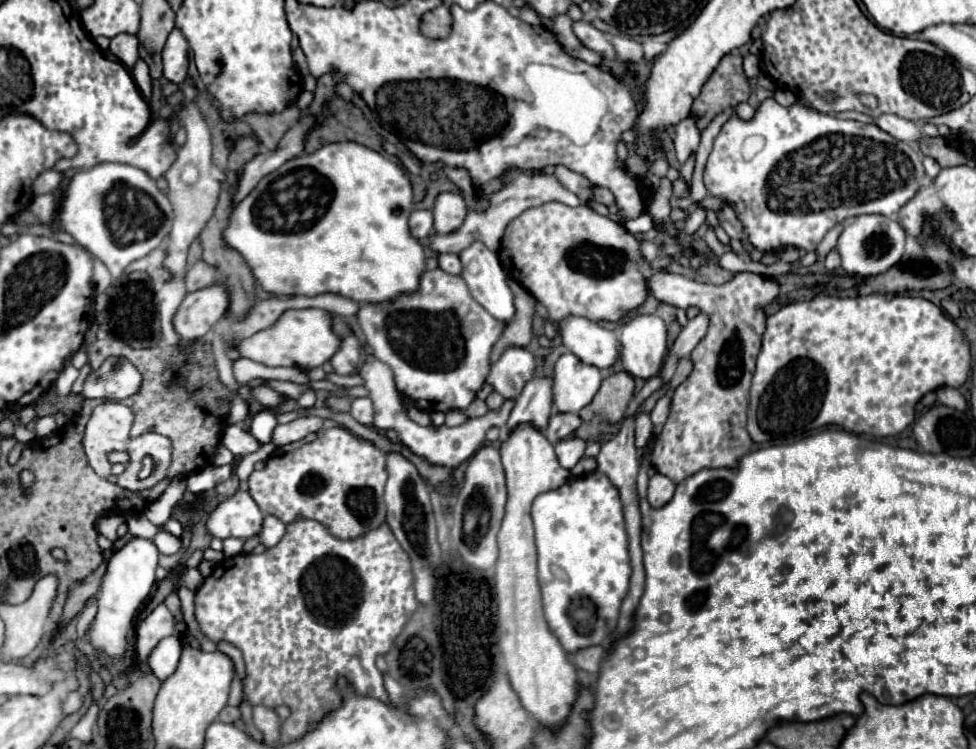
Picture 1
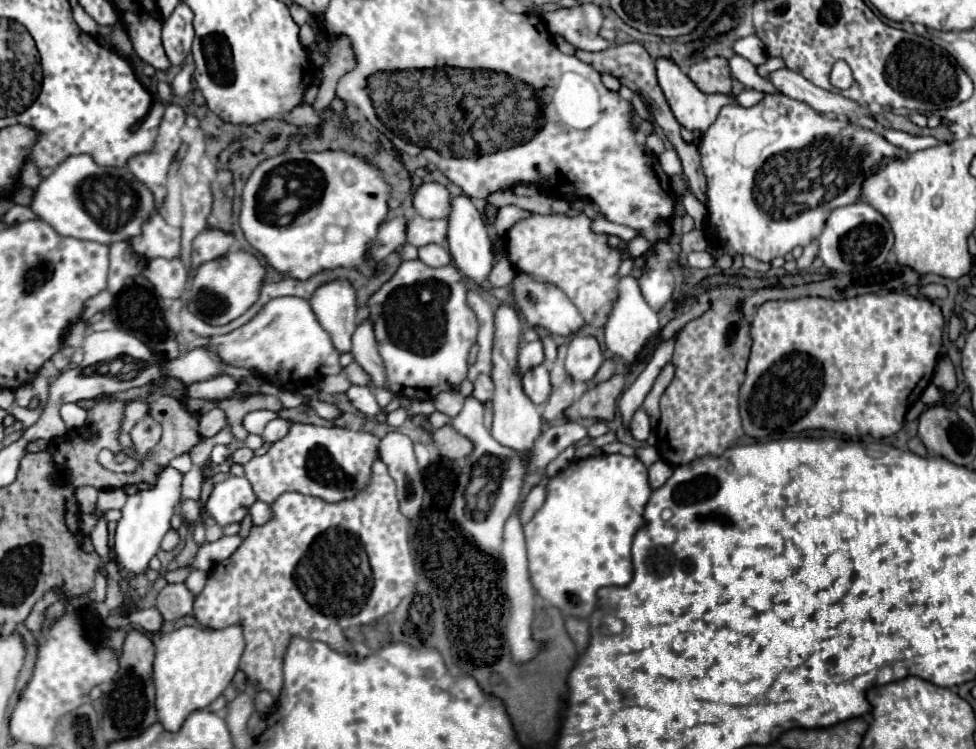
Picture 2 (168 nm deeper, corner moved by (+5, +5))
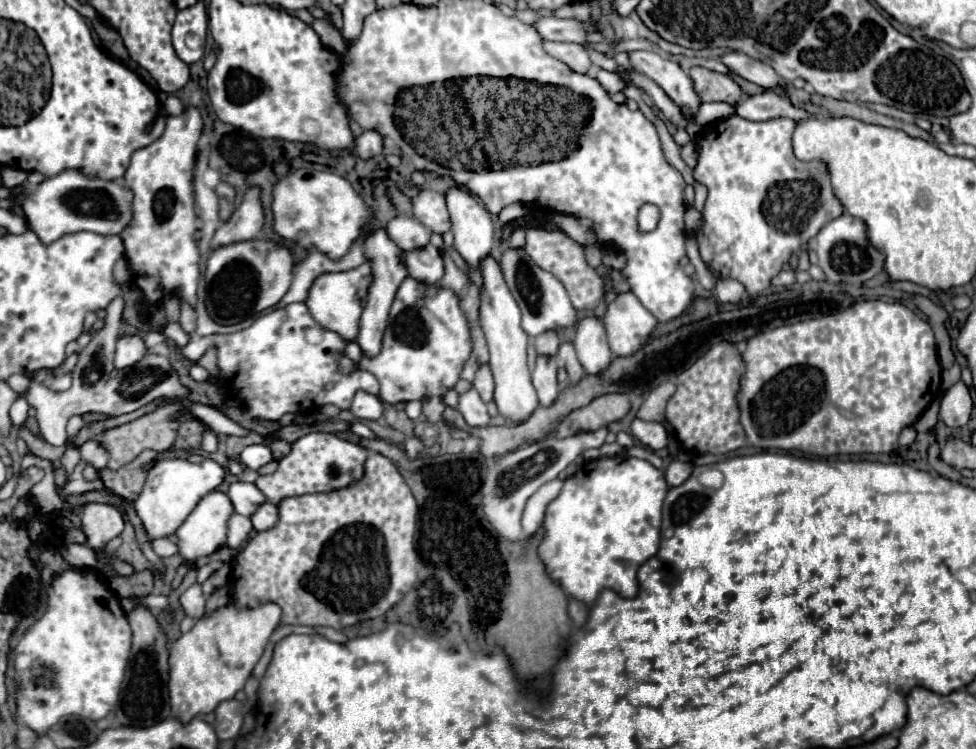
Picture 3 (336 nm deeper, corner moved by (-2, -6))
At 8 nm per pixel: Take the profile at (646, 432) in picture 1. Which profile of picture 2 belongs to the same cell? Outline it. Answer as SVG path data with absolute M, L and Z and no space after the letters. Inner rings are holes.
M638 409L636 411L636 417L632 417L630 433L638 441L646 441L646 437L650 435L650 419L648 419L648 415L646 415L644 409Z

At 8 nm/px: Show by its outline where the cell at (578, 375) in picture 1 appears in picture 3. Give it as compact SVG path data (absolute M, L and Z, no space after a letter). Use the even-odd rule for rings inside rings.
M583 316L575 324L575 340L573 346L577 350L579 362L583 364L585 372L603 372L611 362L611 350L607 344L603 320L597 316Z

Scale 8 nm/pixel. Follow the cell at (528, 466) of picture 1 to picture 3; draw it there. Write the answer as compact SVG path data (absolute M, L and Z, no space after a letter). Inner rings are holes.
M485 256L479 262L479 272L483 276L483 286L479 288L479 300L481 300L479 324L487 338L487 346L491 354L489 366L495 378L495 402L501 416L519 422L525 420L539 406L537 392L531 384L529 366L527 366L527 334L521 328L521 312L503 280L499 262L493 256Z

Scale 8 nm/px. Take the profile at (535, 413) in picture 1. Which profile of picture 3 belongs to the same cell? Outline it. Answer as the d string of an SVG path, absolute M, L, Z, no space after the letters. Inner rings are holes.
M537 356L537 366L533 370L533 386L537 390L541 406L551 406L557 400L557 358L555 356Z

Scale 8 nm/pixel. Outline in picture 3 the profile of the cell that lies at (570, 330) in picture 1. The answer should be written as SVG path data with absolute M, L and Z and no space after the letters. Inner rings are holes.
M507 248L501 256L501 268L503 268L505 282L521 308L521 326L529 336L539 336L545 330L575 326L577 310L573 308L567 290L551 272L539 268L523 248Z

